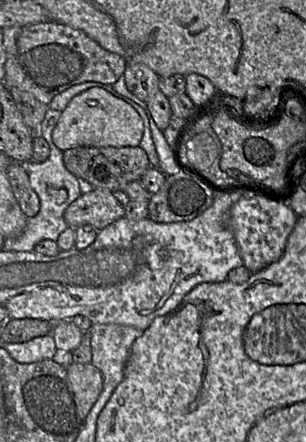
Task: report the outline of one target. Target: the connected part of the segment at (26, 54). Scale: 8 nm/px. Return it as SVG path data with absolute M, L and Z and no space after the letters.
M52 20L25 25L16 41L16 52L6 59L4 84L30 93L47 105L71 86L88 82L113 85L124 73L127 62L119 54L102 48L79 29Z

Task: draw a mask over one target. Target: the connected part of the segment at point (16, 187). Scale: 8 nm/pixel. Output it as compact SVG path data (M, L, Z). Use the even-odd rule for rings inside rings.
M12 161L6 169L13 194L23 213L29 218L35 216L40 209L40 200L32 189L28 174L22 162Z

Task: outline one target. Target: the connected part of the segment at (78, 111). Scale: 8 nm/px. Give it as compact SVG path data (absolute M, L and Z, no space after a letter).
M94 87L75 95L61 111L52 131L52 140L62 151L78 146L138 147L143 132L143 120L132 106L107 90Z

